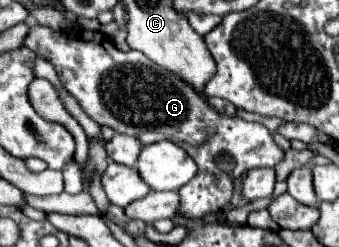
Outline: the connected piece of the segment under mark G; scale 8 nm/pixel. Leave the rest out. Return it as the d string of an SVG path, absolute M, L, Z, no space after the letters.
M32 25L32 33L28 33L28 41L24 43L24 47L32 49L34 53L42 53L56 67L58 77L68 89L68 93L72 93L80 101L82 109L98 125L108 125L118 133L134 135L142 141L142 145L168 139L180 145L190 157L192 147L196 149L198 173L184 187L178 189L180 205L176 213L184 219L202 219L208 213L220 213L222 209L226 209L226 205L232 199L232 187L230 191L226 189L226 177L236 181L244 171L250 171L254 167L276 167L284 159L284 151L274 143L270 131L264 125L248 123L240 117L220 117L214 109L210 109L204 97L200 97L192 87L176 79L174 73L168 73L166 69L152 65L152 61L148 61L148 57L144 57L142 53L118 51L110 41L110 37L102 35L100 31L84 31L84 29L52 31L48 27Z

